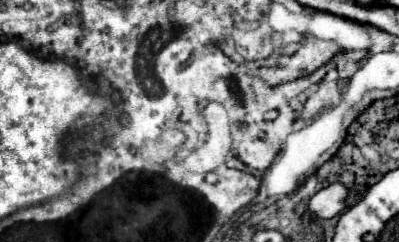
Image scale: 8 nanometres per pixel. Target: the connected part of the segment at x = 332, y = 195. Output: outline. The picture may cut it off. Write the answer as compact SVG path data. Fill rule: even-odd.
M336 182L336 184L330 184L326 188L322 188L318 194L312 196L310 200L310 210L312 214L318 214L320 218L332 218L332 216L338 216L344 212L346 204L344 204L344 198L346 198L348 190L344 184Z

